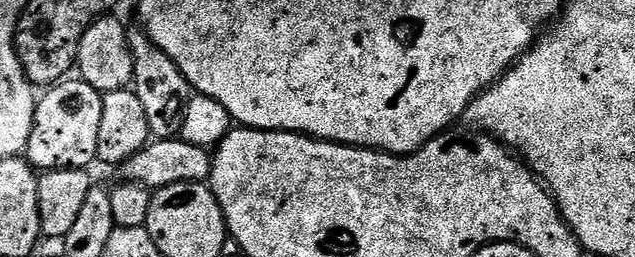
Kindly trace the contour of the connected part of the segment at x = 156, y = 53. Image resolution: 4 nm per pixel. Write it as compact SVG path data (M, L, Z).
M132 32L130 38L135 67L133 88L137 99L145 107L145 111L141 114L142 120L147 120L144 122L146 128L151 130L152 138L178 138L181 127L185 123L185 111L193 96L191 84L177 67L177 63L173 63L173 59L169 59L169 55L165 55L165 51L161 51L161 47L146 32Z

